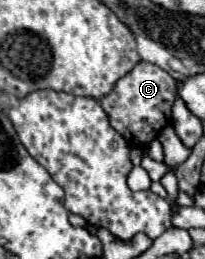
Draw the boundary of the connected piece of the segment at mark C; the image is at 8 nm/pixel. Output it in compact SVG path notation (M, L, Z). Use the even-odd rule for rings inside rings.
M141 61L115 83L115 87L109 95L105 95L101 99L101 107L109 115L111 127L131 147L145 149L153 139L159 137L163 127L167 127L167 123L171 123L171 109L173 109L173 103L177 97L175 87L177 87L177 81L169 75L169 71L165 71L153 63Z

